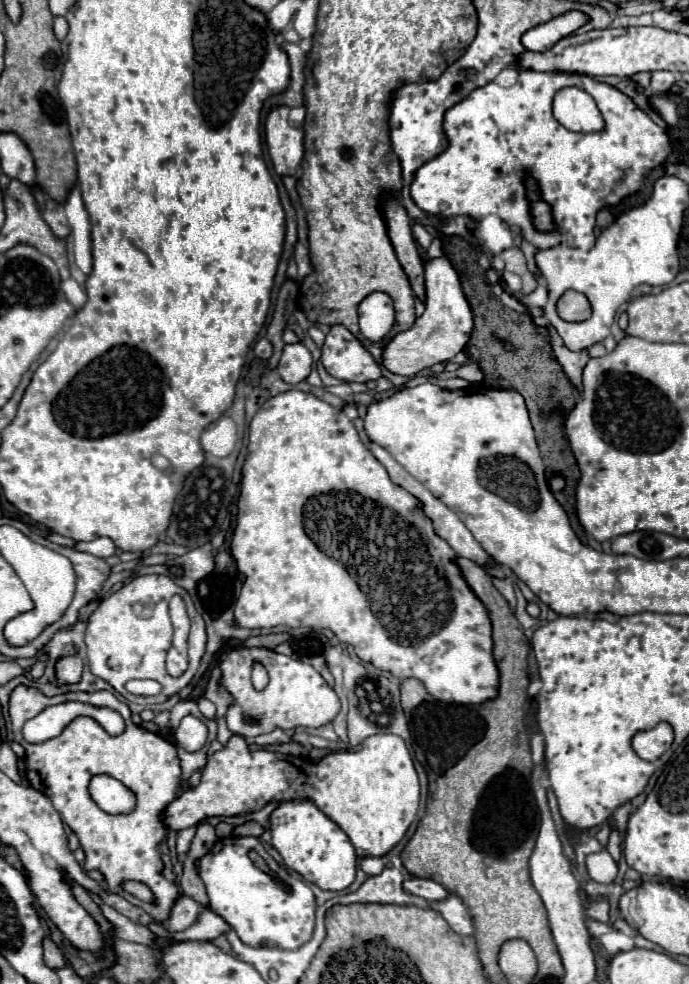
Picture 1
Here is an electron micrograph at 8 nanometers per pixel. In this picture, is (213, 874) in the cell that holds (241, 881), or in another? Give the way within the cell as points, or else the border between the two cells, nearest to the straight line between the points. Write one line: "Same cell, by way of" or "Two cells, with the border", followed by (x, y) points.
Same cell, by way of (227, 875)

